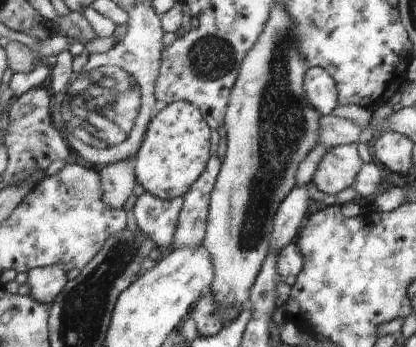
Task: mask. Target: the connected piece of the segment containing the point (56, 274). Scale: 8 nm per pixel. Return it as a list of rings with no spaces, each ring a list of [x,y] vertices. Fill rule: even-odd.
[[[48,266],[28,270],[29,296],[41,304],[50,305],[68,281],[66,279],[68,270],[63,266]]]

